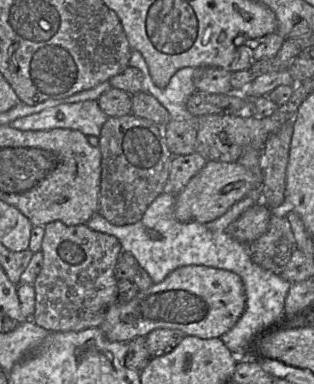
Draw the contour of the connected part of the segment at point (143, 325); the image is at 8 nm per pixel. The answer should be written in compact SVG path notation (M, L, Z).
M187 265L169 273L162 282L138 291L129 302L111 305L100 328L113 342L129 342L156 329L178 329L185 336L201 339L220 338L236 324L245 306L245 288L239 275L224 269Z

